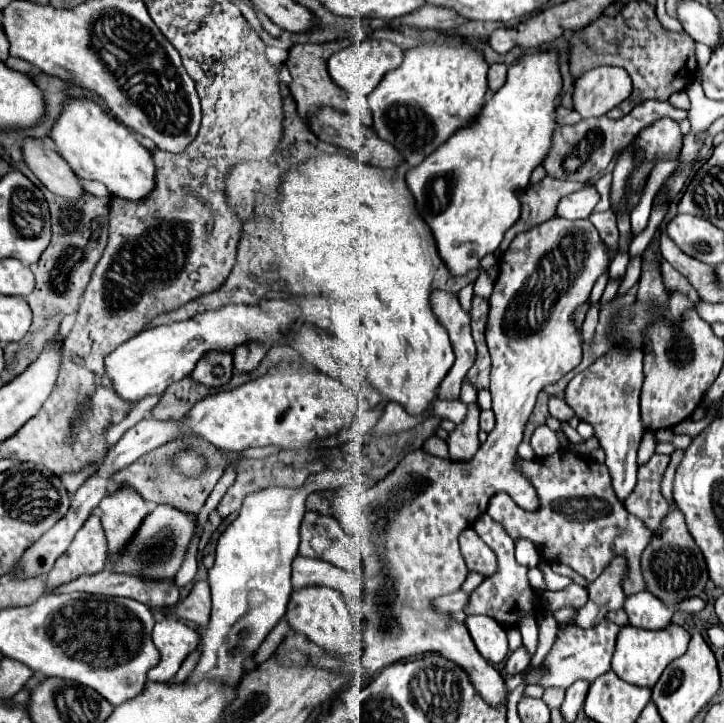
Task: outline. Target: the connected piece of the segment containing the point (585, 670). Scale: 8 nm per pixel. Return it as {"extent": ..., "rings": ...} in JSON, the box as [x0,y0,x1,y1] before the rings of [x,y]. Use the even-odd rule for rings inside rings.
{"extent":[535,619,617,689],"rings":[[[603,619],[597,627],[591,627],[591,629],[581,629],[577,625],[559,627],[551,651],[541,661],[543,673],[535,685],[543,687],[543,689],[547,689],[547,687],[567,689],[577,679],[583,679],[589,683],[595,681],[599,675],[603,675],[611,669],[611,655],[615,651],[615,637],[617,637],[617,625],[609,623],[607,619]]]}

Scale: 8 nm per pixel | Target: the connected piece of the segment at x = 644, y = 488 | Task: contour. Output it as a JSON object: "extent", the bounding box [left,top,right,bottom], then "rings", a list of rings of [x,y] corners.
{"extent":[623,453,675,531],"rings":[[[655,453],[639,467],[639,479],[633,493],[623,501],[625,509],[639,517],[651,531],[659,531],[663,517],[675,509],[675,503],[661,493],[661,479],[669,465],[669,455]]]}

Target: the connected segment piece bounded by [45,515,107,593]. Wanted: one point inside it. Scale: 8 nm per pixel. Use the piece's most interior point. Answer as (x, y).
(86, 555)

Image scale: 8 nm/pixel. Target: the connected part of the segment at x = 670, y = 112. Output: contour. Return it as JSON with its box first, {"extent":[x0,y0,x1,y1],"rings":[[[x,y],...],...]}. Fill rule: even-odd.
{"extent":[543,101,687,183],"rings":[[[641,101],[629,115],[625,115],[617,121],[603,115],[603,117],[583,119],[577,125],[557,127],[555,137],[551,141],[551,153],[547,153],[547,157],[543,159],[543,167],[545,167],[547,175],[551,175],[551,177],[587,183],[589,179],[603,173],[609,167],[609,163],[613,161],[613,157],[617,157],[625,149],[633,147],[641,129],[653,125],[657,119],[663,119],[663,117],[671,117],[673,121],[681,123],[687,117],[687,113],[681,109],[675,109],[671,103]]]}

